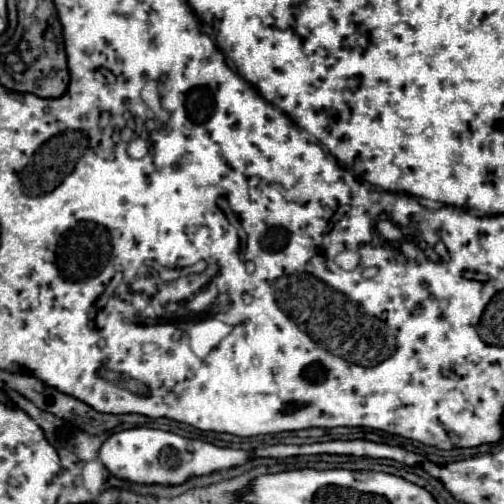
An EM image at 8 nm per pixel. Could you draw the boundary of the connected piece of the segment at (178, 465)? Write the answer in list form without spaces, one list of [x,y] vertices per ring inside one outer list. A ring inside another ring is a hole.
[[[131,428],[111,434],[99,448],[101,462],[117,478],[139,482],[139,484],[181,484],[189,476],[203,476],[241,466],[251,458],[251,452],[215,446],[201,439],[177,436],[173,432],[155,428]]]

